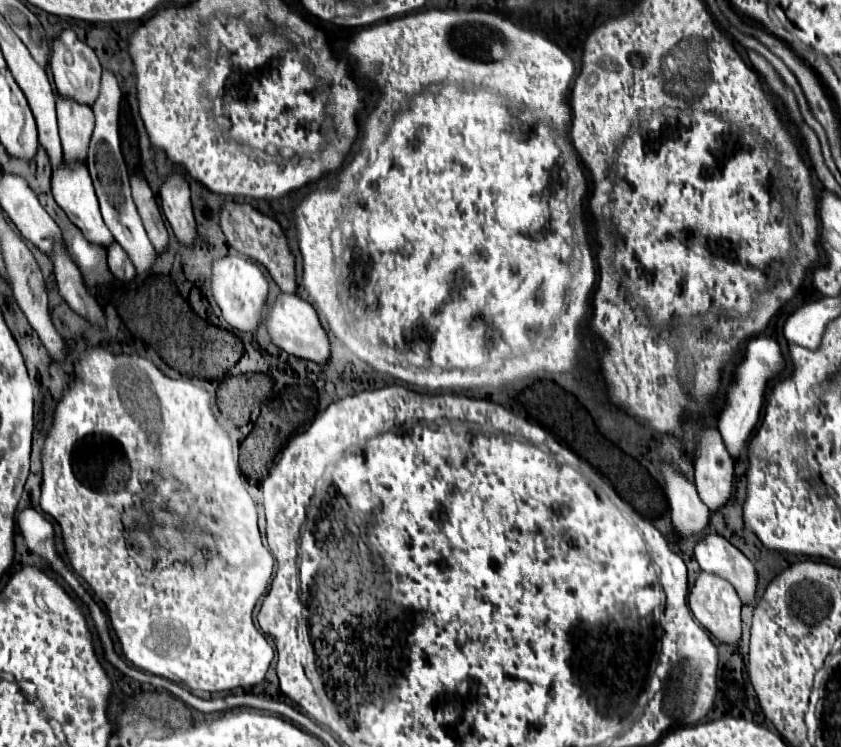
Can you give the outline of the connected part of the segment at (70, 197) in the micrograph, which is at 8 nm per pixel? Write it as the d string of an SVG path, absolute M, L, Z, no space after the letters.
M62 160L60 166L52 174L52 194L54 194L56 204L66 212L66 216L82 230L82 234L90 242L100 244L100 246L108 246L114 240L110 230L106 228L102 216L100 216L94 186L92 186L92 180L90 180L90 174L88 174L88 168L84 162L74 160L74 164L72 164L72 160Z

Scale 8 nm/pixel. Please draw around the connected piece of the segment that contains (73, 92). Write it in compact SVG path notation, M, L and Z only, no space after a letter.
M64 28L58 32L58 36L54 38L52 42L52 54L50 54L50 70L52 70L52 76L54 76L54 84L56 84L56 90L62 94L62 96L68 96L68 98L74 98L82 104L90 104L96 100L98 96L98 84L100 84L100 72L102 72L102 66L94 54L94 50L84 44L76 32L72 28Z

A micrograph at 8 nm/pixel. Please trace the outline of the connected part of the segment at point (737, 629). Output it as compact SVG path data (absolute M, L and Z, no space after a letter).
M710 572L698 574L698 580L694 582L694 586L690 590L690 610L694 612L696 620L708 632L712 632L718 640L722 640L726 644L736 644L740 640L740 634L742 634L740 608L742 608L742 600L734 592L734 586L730 586L728 580L722 580L720 576L714 576Z

